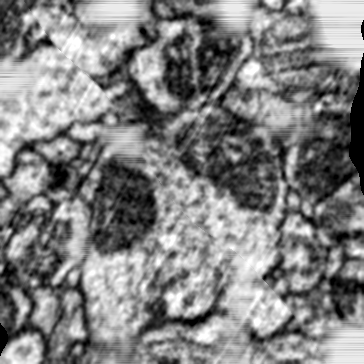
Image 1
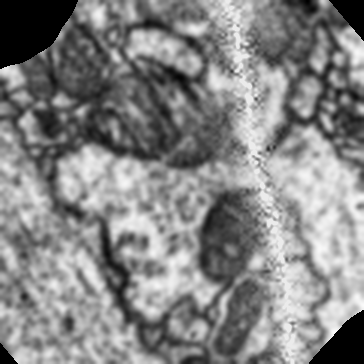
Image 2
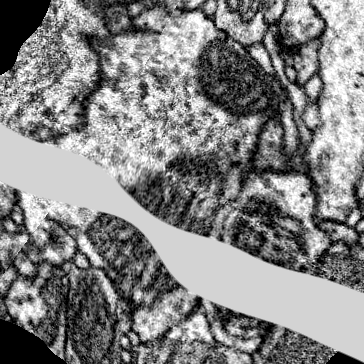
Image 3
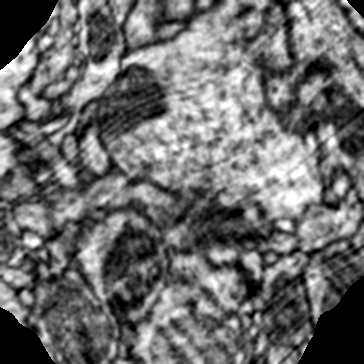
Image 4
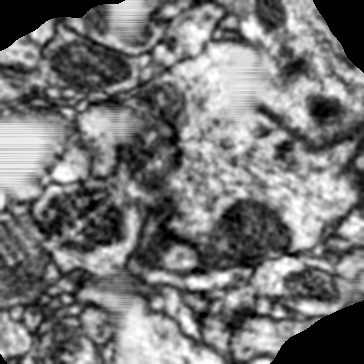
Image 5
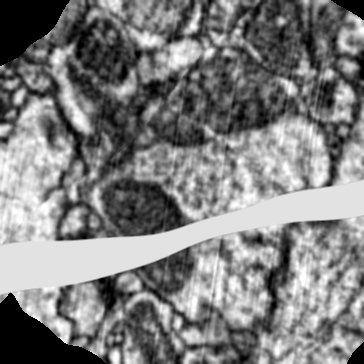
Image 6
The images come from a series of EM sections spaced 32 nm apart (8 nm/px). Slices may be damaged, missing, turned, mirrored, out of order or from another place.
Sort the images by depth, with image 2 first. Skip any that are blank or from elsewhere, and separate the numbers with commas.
2, 6, 3, 1, 5, 4

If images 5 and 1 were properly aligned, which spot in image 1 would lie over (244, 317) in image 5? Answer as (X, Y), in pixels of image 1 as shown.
(53, 177)

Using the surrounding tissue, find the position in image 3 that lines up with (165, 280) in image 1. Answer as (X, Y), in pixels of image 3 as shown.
(149, 81)

